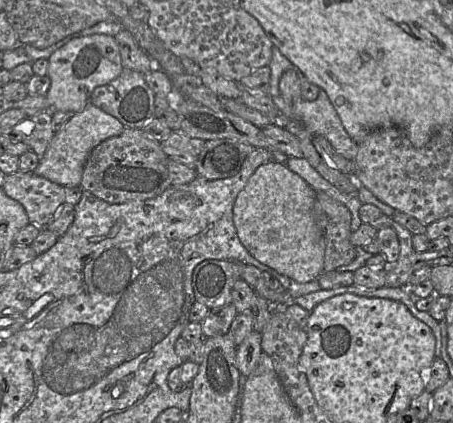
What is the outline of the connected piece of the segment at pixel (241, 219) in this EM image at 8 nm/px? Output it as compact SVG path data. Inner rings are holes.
M270 160L255 170L235 199L233 222L242 245L259 262L299 283L317 280L323 272L325 244L317 222L316 190L285 164Z

